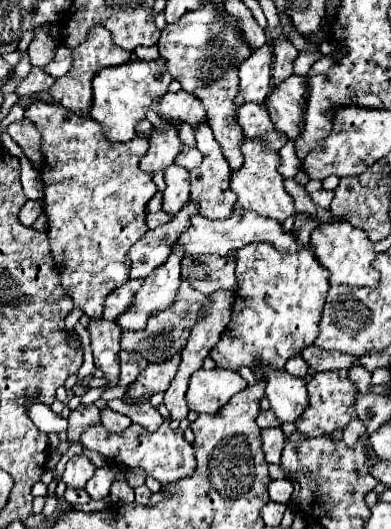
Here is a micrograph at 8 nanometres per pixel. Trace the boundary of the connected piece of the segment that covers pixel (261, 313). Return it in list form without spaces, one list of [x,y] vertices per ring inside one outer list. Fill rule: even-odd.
[[[298,213],[294,217],[292,235],[298,241],[300,251],[296,253],[278,253],[272,245],[254,243],[238,249],[236,253],[236,301],[232,305],[232,319],[222,333],[222,339],[210,351],[216,367],[238,371],[240,367],[250,367],[254,373],[258,369],[284,369],[286,361],[298,355],[306,345],[312,345],[318,335],[318,321],[328,293],[328,275],[322,265],[318,265],[318,257],[310,249],[310,233],[316,229],[318,219],[312,215]]]

